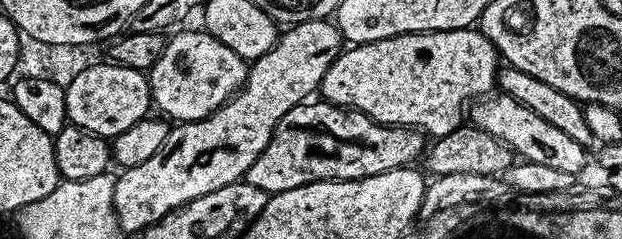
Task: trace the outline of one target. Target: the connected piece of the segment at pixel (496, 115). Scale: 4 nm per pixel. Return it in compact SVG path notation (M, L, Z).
M500 93L490 94L480 101L474 102L472 126L491 133L501 143L507 144L514 153L524 161L535 161L539 165L547 165L547 169L559 169L563 173L580 176L580 171L585 167L586 148L580 147L567 133L555 129L555 125L547 125L543 117L531 113L527 105L519 105L511 97Z

